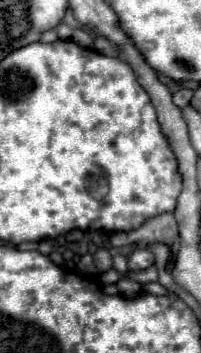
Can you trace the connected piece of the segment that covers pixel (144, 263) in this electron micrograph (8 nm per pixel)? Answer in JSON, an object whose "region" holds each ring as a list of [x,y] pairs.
{"region":[[[136,249],[128,259],[130,271],[142,271],[154,265],[154,253],[150,249]]]}

